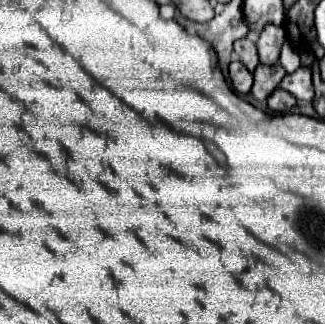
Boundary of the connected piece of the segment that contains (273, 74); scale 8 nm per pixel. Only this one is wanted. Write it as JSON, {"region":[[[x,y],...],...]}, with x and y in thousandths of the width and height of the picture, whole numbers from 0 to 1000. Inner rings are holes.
{"region":[[[797,198],[785,210],[785,222],[778,222],[778,241],[785,241],[778,272],[772,272],[778,302],[797,309],[797,315],[822,309],[828,290],[858,265],[858,253],[871,247],[877,228],[883,222],[871,216],[865,198],[846,198],[846,204],[809,204],[809,198]]]}

